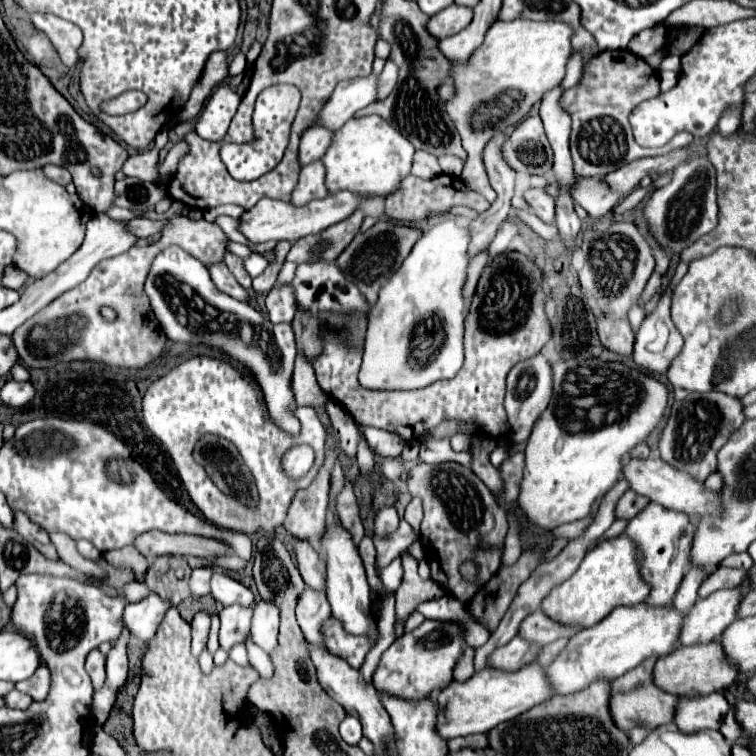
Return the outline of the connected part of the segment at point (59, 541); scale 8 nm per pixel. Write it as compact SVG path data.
M50 533L50 539L52 539L52 543L54 543L56 551L58 551L58 557L62 557L62 561L64 561L66 565L70 565L70 567L74 567L76 571L82 571L82 573L86 573L86 575L96 575L96 577L100 577L100 567L98 567L94 561L84 559L84 557L78 553L76 543L74 543L70 537L66 537L64 533Z

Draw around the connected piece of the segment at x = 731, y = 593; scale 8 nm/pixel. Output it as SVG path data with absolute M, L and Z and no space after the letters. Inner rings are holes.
M734 587L698 599L686 615L686 627L682 627L682 645L696 645L718 639L730 627L730 623L738 619L742 597L742 587Z

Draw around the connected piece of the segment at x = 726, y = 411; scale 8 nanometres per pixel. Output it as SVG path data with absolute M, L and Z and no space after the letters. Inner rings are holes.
M720 391L688 393L684 401L676 401L672 405L668 425L662 431L658 453L672 467L678 467L680 471L686 471L704 481L710 473L716 471L716 453L722 449L728 437L738 427L742 427L744 421L744 403L740 399Z

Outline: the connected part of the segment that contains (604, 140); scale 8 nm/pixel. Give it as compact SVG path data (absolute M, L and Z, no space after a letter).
M604 51L602 55L596 55L590 61L590 67L584 69L582 83L568 89L560 99L560 107L572 117L570 153L574 171L578 175L602 177L620 169L620 163L628 165L642 157L664 155L672 149L690 145L694 141L690 133L678 133L668 141L668 145L662 145L658 149L640 147L634 141L632 129L628 129L628 115L638 103L642 103L644 99L652 99L658 93L658 71L654 71L644 59L638 59L630 51Z

